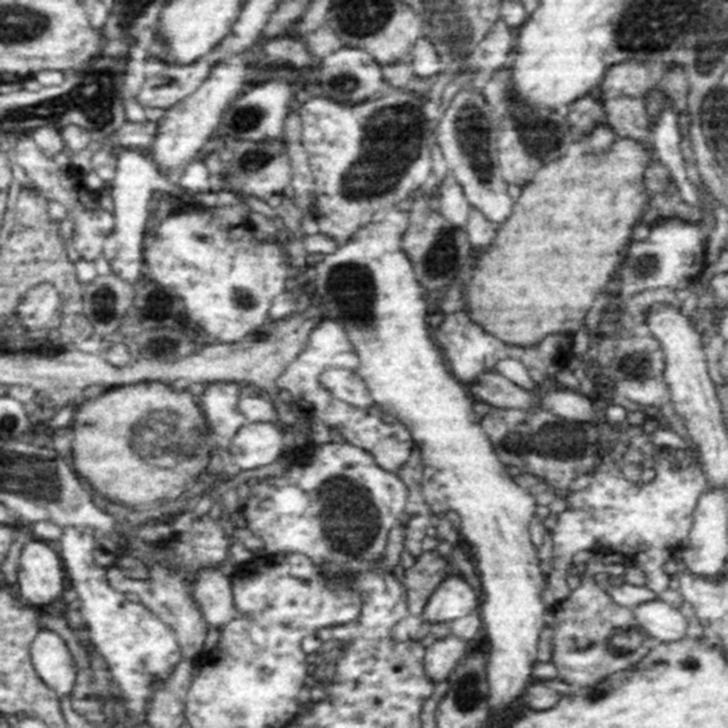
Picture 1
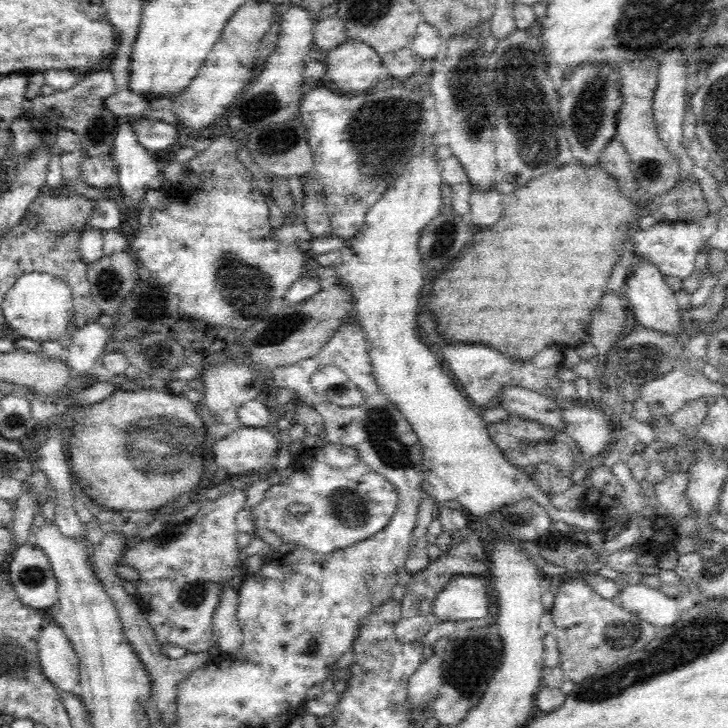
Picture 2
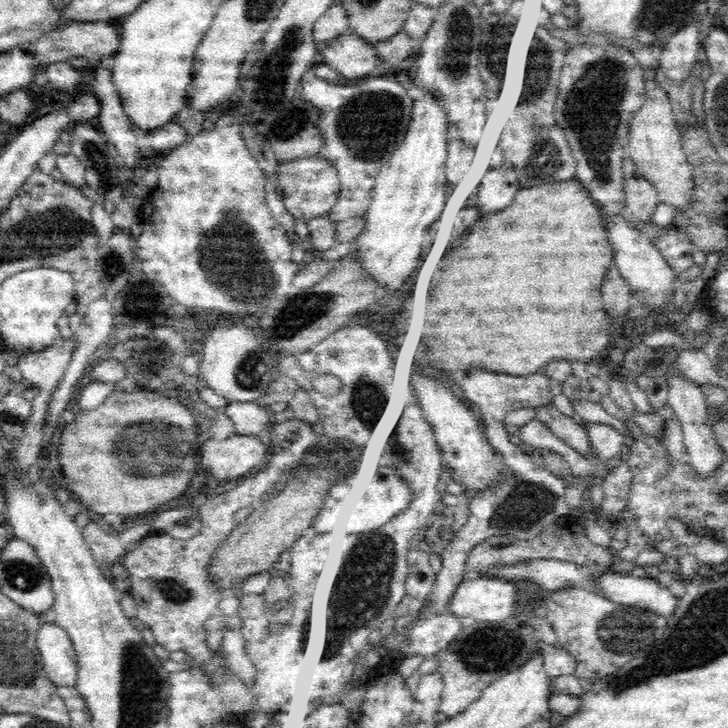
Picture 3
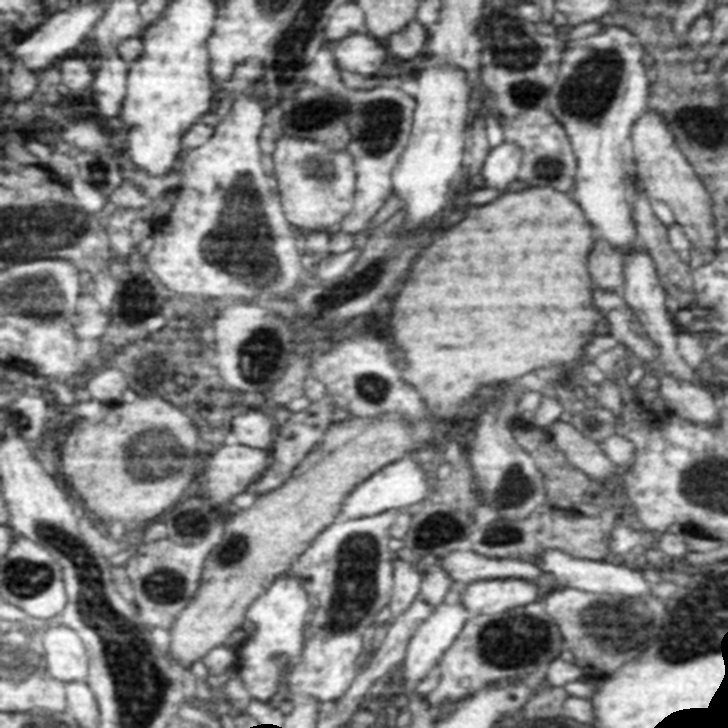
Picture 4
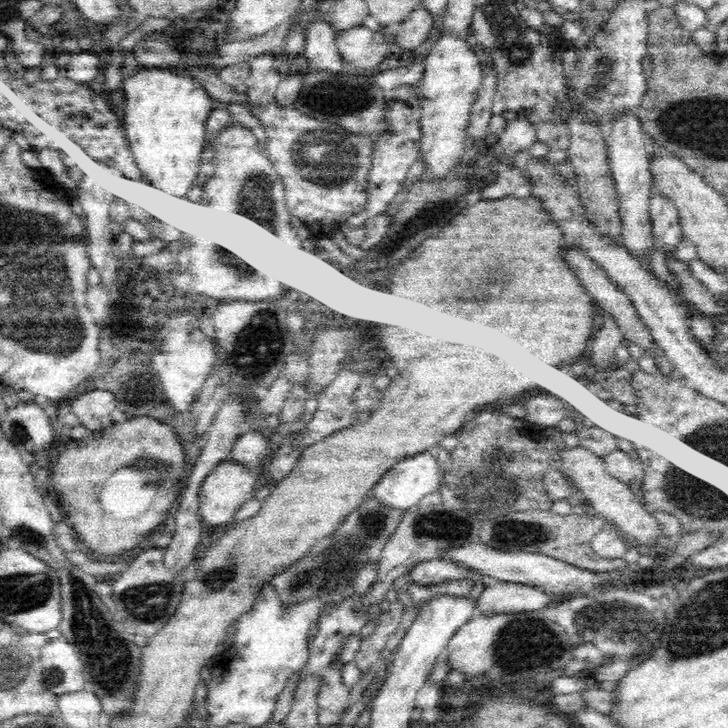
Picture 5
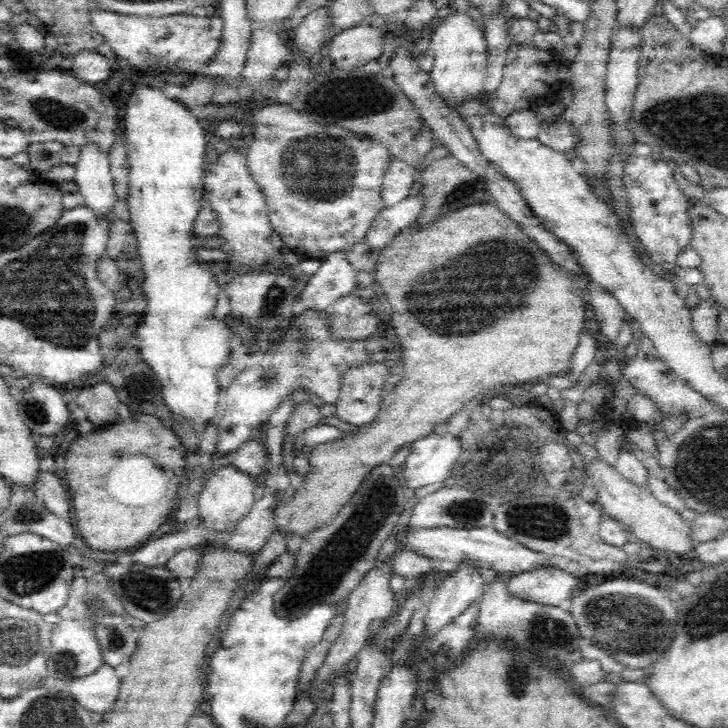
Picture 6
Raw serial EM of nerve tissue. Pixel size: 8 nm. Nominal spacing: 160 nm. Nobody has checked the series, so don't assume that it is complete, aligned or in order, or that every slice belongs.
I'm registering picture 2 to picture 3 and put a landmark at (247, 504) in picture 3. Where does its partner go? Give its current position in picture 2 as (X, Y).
(252, 506)

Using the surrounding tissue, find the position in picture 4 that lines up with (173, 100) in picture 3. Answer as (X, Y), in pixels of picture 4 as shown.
(180, 102)

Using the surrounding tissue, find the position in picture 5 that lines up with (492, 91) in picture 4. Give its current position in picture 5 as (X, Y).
(493, 89)

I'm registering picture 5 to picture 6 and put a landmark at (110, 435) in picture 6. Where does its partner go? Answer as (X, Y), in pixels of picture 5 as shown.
(102, 449)

